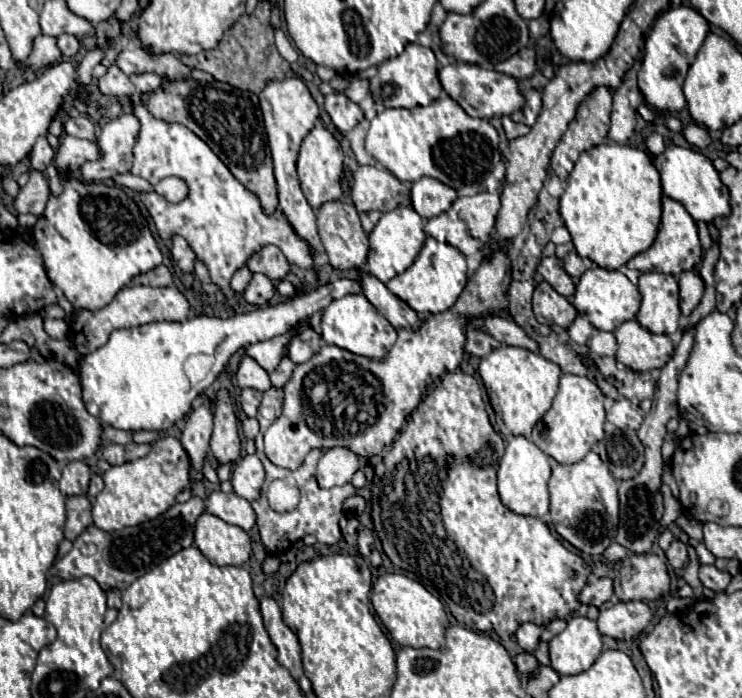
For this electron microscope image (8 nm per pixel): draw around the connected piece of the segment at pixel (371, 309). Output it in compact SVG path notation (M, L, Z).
M353 294L353 296L343 296L339 300L333 300L333 304L329 304L323 310L321 336L327 344L335 344L353 354L381 358L395 344L397 330L387 322L385 316L377 312L377 308L363 294Z

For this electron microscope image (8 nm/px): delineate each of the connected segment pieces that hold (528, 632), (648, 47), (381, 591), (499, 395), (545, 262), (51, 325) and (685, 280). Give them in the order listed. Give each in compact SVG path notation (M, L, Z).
M523 624L519 630L517 630L517 638L519 638L519 646L527 652L533 652L539 644L539 638L541 638L541 628L537 624Z
M689 6L669 8L655 20L651 32L645 38L645 56L639 70L639 88L647 104L669 112L685 108L683 84L689 66L695 60L697 50L701 48L707 34L709 22Z
M403 574L379 576L379 580L373 584L373 590L371 590L371 604L377 616L381 618L383 626L387 628L387 632L399 646L437 650L445 642L445 628L449 624L445 608L419 582Z
M499 346L489 356L481 358L479 374L489 394L489 402L494 409L496 422L503 436L531 436L533 426L551 408L551 400L557 394L561 368L541 354L535 354L517 346Z
M557 256L543 258L541 266L539 266L539 272L541 272L543 280L547 280L561 296L571 296L575 292L573 278L565 272L563 260L559 260Z
M45 318L45 332L55 338L55 340L65 340L67 334L67 324L63 320L53 320L53 318Z
M691 270L691 272L683 272L679 278L679 304L681 304L681 312L683 316L689 316L693 312L693 308L699 304L701 296L703 296L703 280L701 276Z

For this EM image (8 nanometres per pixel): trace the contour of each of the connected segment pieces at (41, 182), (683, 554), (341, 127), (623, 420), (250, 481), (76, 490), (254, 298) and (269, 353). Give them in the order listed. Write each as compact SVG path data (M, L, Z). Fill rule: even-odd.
M33 170L29 182L19 188L19 194L13 198L13 208L19 214L35 214L41 216L41 212L45 210L45 204L49 200L49 182L43 178L41 172ZM41 186L41 188L37 188Z
M673 540L671 546L669 546L669 550L665 552L665 556L667 556L669 564L671 564L675 570L679 570L679 568L683 568L685 562L687 562L687 546L685 546L681 540Z
M327 94L325 110L341 134L347 134L363 120L361 108L355 102L351 102L345 94Z
M617 400L607 412L607 421L622 431L637 430L643 422L643 416L631 408L629 400Z
M245 456L239 462L235 462L231 484L235 488L235 494L253 502L261 496L261 486L265 480L263 464L257 456Z
M81 460L69 462L69 464L63 468L63 478L59 480L61 494L63 494L63 496L87 494L89 480L91 480L91 470L89 470L89 466L87 466L85 462L81 462Z
M253 274L245 292L243 292L243 298L249 302L249 304L257 304L257 306L267 306L271 296L275 292L275 286L273 282L265 276L265 274Z
M297 324L297 326L289 328L289 330L287 330L285 334L281 334L281 336L275 336L275 338L271 338L271 340L265 340L265 342L257 342L257 344L247 346L245 352L247 352L251 358L255 358L261 368L265 368L267 372L273 372L273 370L277 368L277 364L281 362L281 358L287 354L287 346L289 346L291 338L293 338L295 334L299 334L299 332L303 332L307 327L305 324Z

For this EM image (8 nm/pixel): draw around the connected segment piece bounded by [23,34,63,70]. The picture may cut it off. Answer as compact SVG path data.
M37 36L35 44L33 44L33 52L29 56L29 60L23 64L23 66L29 66L29 68L45 68L49 64L55 64L57 60L61 60L61 50L57 48L57 40L53 36Z

